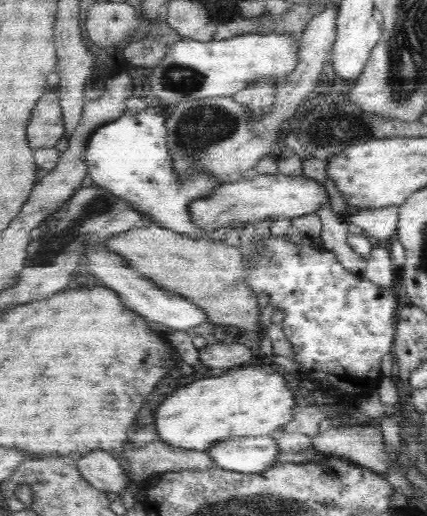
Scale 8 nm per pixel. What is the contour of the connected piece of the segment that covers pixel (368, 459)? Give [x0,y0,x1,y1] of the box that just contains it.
[313,420,393,475]

